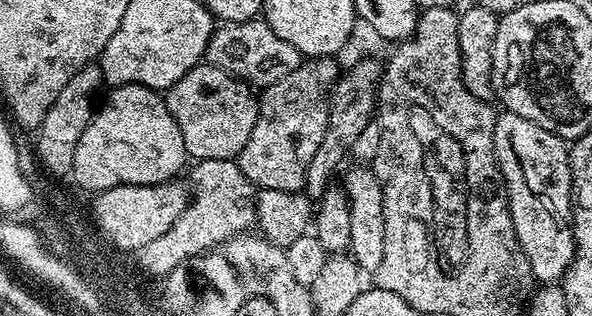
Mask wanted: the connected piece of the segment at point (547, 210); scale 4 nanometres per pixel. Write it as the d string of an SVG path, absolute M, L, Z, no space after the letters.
M507 111L496 113L492 134L496 162L504 179L504 190L508 193L508 206L514 219L514 231L530 263L532 276L540 283L559 282L576 250L572 230L572 159L569 142L546 131L546 127L538 127L538 123L530 123L530 119Z

